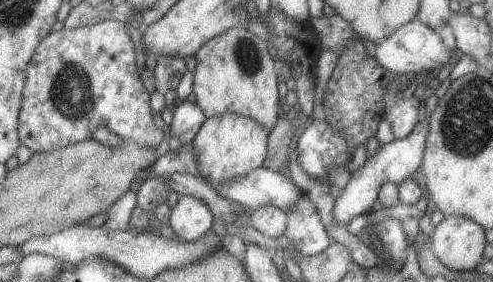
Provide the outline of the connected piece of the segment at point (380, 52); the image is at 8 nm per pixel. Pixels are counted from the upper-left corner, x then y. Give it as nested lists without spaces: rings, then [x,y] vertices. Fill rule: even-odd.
[[[416,18],[401,25],[392,35],[375,44],[375,60],[393,74],[418,74],[429,72],[436,67],[455,65],[460,58],[452,59],[452,49],[444,46],[440,36]]]

